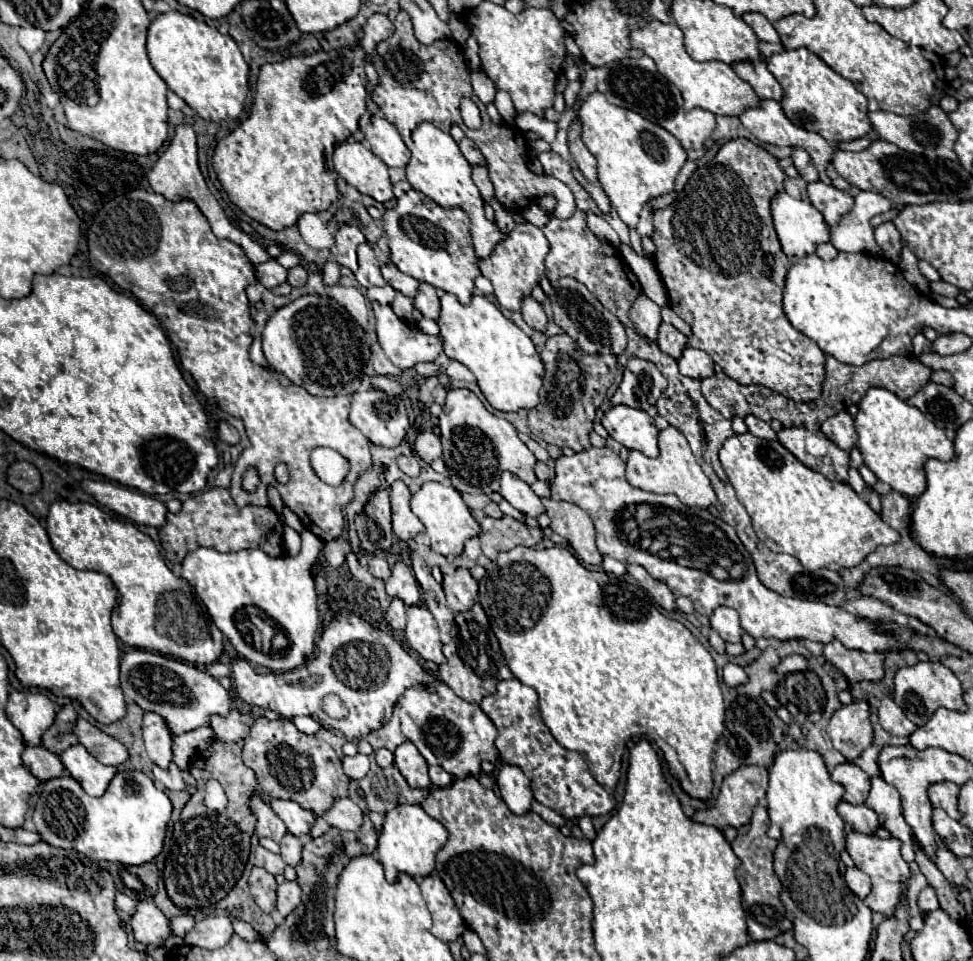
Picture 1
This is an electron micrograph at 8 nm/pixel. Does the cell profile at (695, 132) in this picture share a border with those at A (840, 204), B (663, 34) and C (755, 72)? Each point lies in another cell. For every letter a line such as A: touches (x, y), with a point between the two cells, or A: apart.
A: apart
B: touches (677, 87)
C: apart

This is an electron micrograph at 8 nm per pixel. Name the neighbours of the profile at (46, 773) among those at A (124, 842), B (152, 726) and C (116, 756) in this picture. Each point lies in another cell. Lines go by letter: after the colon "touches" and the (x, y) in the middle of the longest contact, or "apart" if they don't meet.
A: touches (55, 777)
B: apart
C: apart

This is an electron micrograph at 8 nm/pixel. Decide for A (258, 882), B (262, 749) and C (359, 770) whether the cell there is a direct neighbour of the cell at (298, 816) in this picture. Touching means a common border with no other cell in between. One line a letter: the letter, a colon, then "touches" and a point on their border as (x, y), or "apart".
A: apart
B: touches (296, 803)
C: apart

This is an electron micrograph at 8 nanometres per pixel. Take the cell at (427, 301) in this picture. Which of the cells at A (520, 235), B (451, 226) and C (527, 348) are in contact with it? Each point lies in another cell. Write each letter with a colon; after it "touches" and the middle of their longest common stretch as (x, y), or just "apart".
A: apart
B: touches (431, 285)
C: touches (440, 307)

